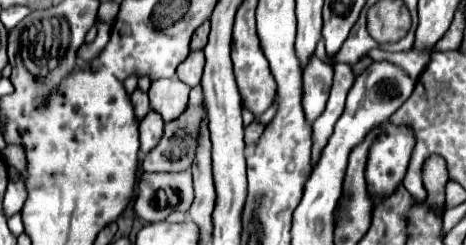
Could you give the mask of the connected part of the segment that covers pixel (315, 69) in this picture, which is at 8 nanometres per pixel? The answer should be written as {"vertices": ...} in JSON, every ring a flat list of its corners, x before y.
{"vertices":[[316,55,310,57,304,69,304,99,302,99,308,123,314,123,322,115,322,109,326,107,326,97,330,93,330,85,332,85,332,65,318,59]]}

